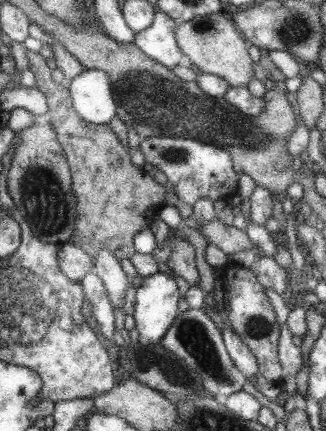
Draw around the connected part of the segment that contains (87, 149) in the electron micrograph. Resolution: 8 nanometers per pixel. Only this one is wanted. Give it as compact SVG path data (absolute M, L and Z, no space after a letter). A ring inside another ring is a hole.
M28 50L30 70L37 76L37 88L44 93L49 111L46 118L58 129L66 153L70 153L70 165L74 165L74 189L82 197L82 221L78 223L78 233L71 239L92 259L100 248L108 248L118 260L132 259L136 252L134 236L146 226L150 226L152 211L166 199L168 188L160 187L152 176L146 175L143 168L136 167L130 153L120 145L118 137L108 124L88 124L74 109L69 88L52 79L52 71L46 60L39 53Z

